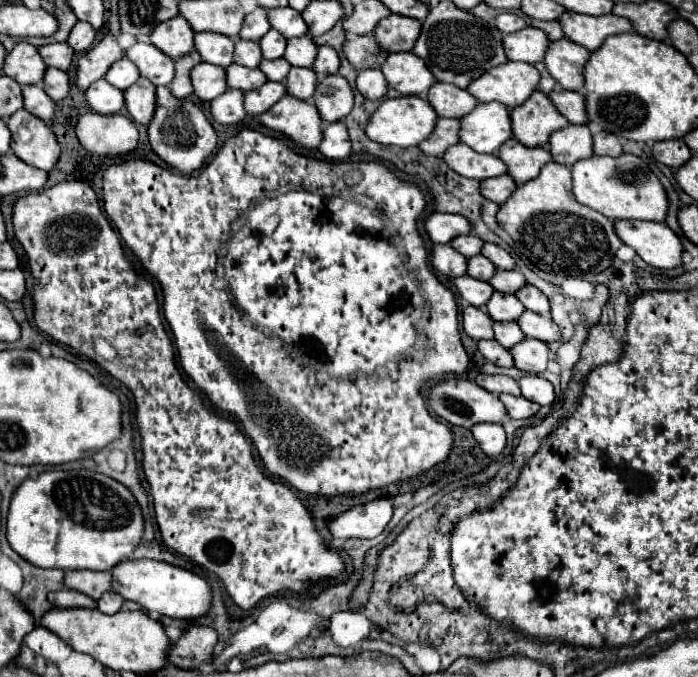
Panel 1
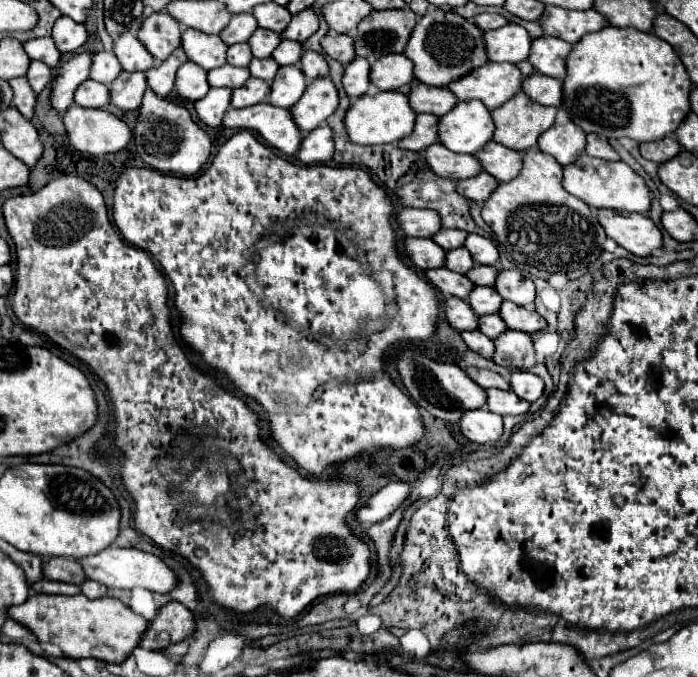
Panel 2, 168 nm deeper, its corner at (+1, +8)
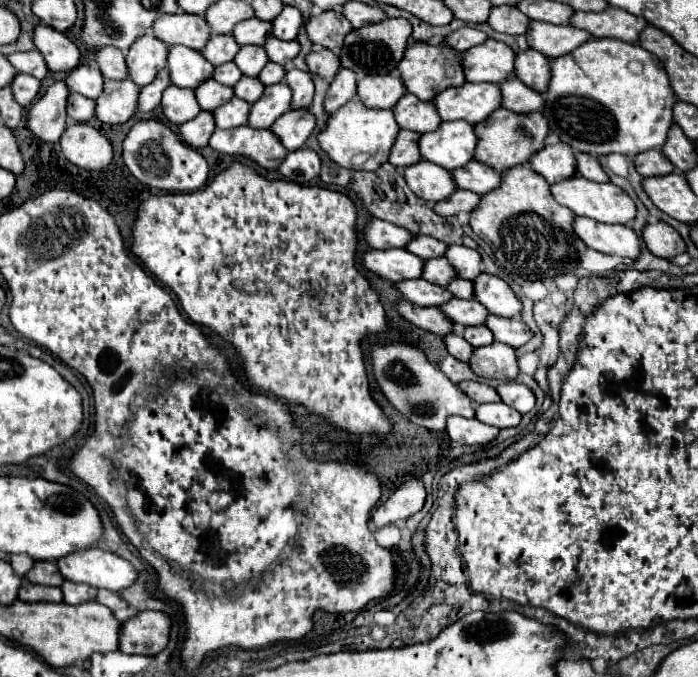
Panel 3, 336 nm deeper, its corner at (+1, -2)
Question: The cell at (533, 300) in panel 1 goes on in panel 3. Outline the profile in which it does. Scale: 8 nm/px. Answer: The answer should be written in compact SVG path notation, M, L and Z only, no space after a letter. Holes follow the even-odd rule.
M480 273L476 279L476 301L484 303L492 315L500 317L520 317L522 313L522 301L512 291L512 287L490 273Z

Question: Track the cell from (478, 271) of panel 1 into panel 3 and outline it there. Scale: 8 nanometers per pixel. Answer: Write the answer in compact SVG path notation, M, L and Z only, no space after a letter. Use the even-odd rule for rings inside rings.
M446 257L440 259L428 259L424 263L424 275L426 281L436 283L436 285L448 285L452 279L456 279L456 269L452 263L448 263Z

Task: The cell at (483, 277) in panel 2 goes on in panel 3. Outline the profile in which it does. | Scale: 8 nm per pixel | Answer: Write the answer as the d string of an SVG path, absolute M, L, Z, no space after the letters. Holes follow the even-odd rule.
M456 277L456 279L448 285L448 291L452 291L452 295L454 295L454 297L460 297L460 299L474 299L474 283L468 281L468 279Z

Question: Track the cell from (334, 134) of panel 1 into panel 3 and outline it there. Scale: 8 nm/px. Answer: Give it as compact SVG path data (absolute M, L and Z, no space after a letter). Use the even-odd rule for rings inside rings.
M302 147L298 151L290 151L278 171L288 181L310 183L312 179L320 177L320 157L316 151L306 149L306 147Z

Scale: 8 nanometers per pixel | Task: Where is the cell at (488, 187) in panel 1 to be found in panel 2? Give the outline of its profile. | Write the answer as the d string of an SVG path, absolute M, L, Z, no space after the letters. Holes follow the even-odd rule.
M478 173L476 177L470 177L470 179L462 179L458 181L456 185L456 191L460 195L464 195L466 199L472 199L472 201L486 201L490 197L490 193L496 189L496 179L490 177L488 173Z

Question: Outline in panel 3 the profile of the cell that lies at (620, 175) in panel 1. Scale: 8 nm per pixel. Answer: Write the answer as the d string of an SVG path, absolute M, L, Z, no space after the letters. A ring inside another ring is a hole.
M574 175L562 183L552 185L552 195L560 205L572 209L576 215L590 217L590 219L596 219L600 223L632 225L632 221L636 217L636 205L632 201L632 197L622 187L618 187L614 183L596 183L596 181L584 179L582 175ZM604 219L614 219L614 221L604 221Z

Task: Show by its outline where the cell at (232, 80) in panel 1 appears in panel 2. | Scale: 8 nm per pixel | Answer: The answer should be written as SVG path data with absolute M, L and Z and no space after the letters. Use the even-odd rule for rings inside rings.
M222 65L212 71L208 71L208 85L210 87L228 87L236 89L244 85L244 81L250 77L248 69L242 67L232 67L232 65Z

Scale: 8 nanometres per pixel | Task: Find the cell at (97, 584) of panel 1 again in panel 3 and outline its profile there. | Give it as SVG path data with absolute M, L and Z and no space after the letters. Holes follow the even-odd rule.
M36 561L36 565L26 573L26 579L36 585L50 585L50 587L62 587L64 577L60 575L56 563L52 561Z

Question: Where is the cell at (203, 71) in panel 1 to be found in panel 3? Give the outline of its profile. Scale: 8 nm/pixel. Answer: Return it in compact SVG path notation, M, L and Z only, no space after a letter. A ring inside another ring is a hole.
M170 85L164 91L162 109L168 121L178 123L178 125L190 121L202 111L196 101L196 89L186 89L186 87L176 87L176 85Z

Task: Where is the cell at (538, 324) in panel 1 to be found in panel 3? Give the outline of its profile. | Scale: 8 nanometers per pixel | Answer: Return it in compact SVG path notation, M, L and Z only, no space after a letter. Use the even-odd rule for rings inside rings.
M488 315L486 327L494 333L496 341L508 343L510 347L522 347L534 337L530 327L520 317L518 319L504 319L498 315Z

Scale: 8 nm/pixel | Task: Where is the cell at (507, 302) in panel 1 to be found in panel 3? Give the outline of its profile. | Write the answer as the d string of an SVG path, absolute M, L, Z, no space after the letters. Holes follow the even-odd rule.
M450 299L440 307L454 323L460 323L464 327L468 325L484 325L486 317L490 315L488 309L478 303L476 299Z

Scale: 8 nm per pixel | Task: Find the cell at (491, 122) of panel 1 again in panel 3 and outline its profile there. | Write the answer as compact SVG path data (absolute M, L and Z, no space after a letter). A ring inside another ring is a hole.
M464 119L444 121L436 131L422 135L420 153L426 161L454 171L474 157L476 141L472 123Z

